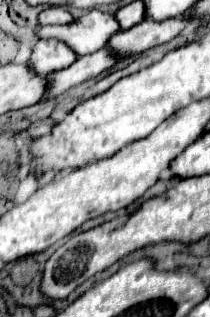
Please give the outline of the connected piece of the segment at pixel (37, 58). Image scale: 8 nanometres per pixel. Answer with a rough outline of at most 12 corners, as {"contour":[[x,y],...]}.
{"contour":[[56,39],[32,47],[28,67],[36,75],[64,69],[76,53]]}

